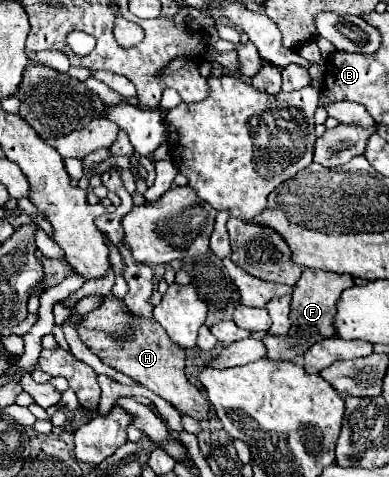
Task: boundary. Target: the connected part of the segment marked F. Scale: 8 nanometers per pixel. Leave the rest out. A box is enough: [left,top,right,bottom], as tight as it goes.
[263,270,353,360]

